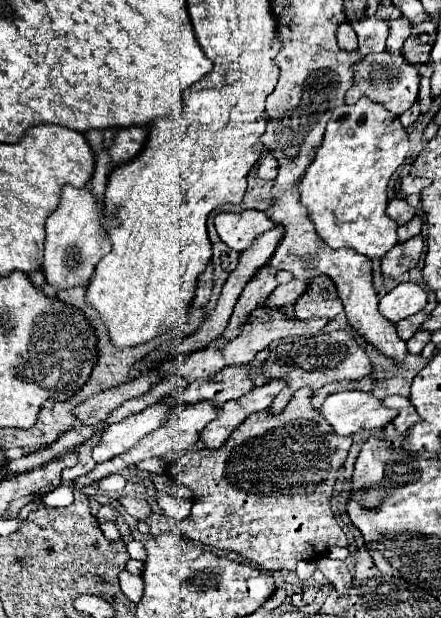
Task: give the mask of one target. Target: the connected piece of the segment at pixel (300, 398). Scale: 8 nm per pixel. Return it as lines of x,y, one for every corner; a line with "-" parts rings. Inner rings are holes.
300,388
300,390
296,390
296,394
292,396
292,400
288,402
288,406
286,406
280,414
272,416
272,414
266,412
266,410
256,412
256,414
250,414
238,428
234,428
234,432
230,434
230,438
228,438
218,450
208,450
208,448
204,448
204,450
188,450
186,454
174,458
174,462
170,462
170,464
166,466
166,474
168,474
172,480
176,480
176,482
180,482
180,484
184,484
184,486
188,486
188,488
192,490
192,498
194,498
192,512
190,512
190,516
188,516
184,522
178,524
178,528
184,532
186,538
196,540
196,542
200,542
200,544
204,544
204,546
214,546
216,550
236,552
236,554
240,554
242,558
246,558
246,560
258,564
260,568
264,568
264,570
268,570
268,572
296,570
296,564
298,564
300,560
318,560
318,558
322,558
322,554
324,554
324,556
328,554
328,548
330,548
330,546
348,546
348,538
346,538
346,534
342,532
342,528
338,526
336,516
332,514
330,500
332,500
332,494
334,494
336,474
338,474
338,470
344,466
344,460
346,460
348,448
350,448
350,444
352,444
352,438
350,438
350,436
338,436
338,434
334,434
334,430
330,430
328,422
318,414
318,410
314,410
314,408
310,406
312,394
314,394
314,390
310,390
310,388

